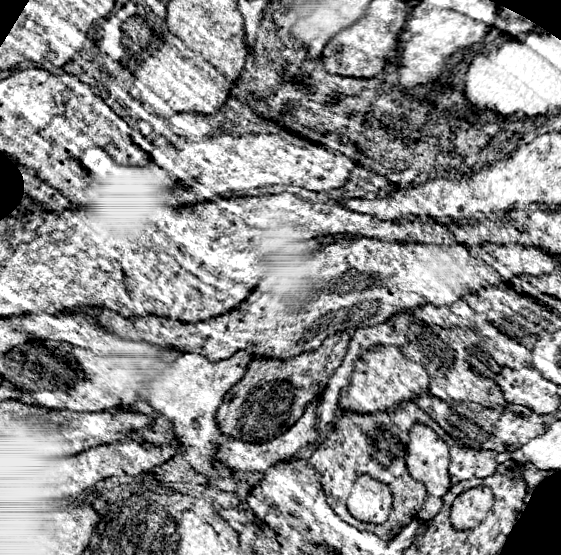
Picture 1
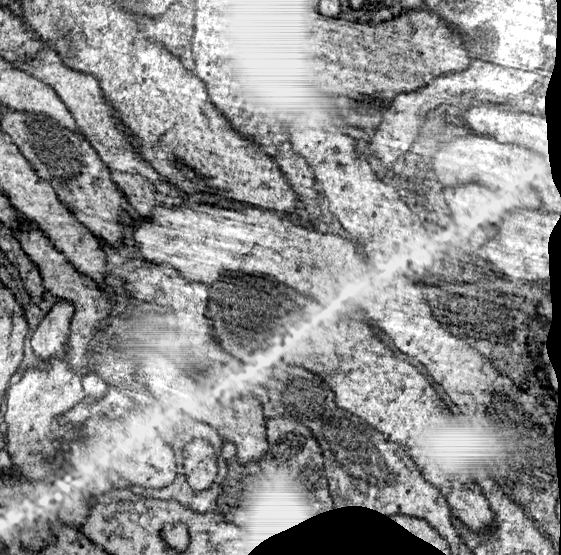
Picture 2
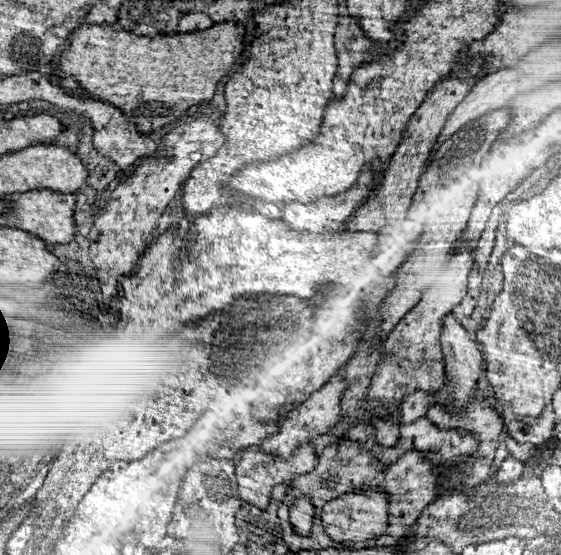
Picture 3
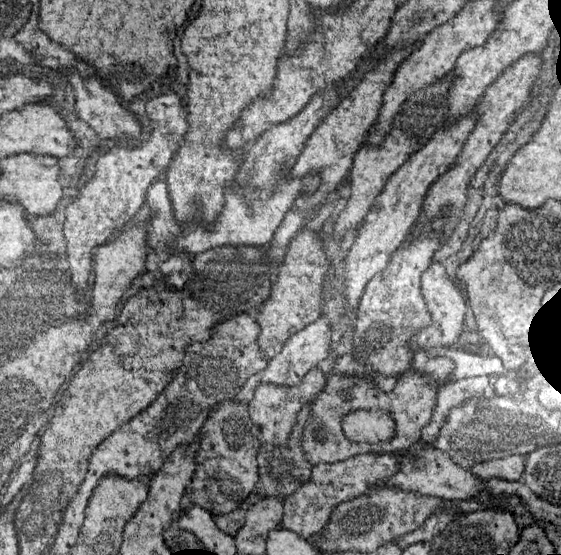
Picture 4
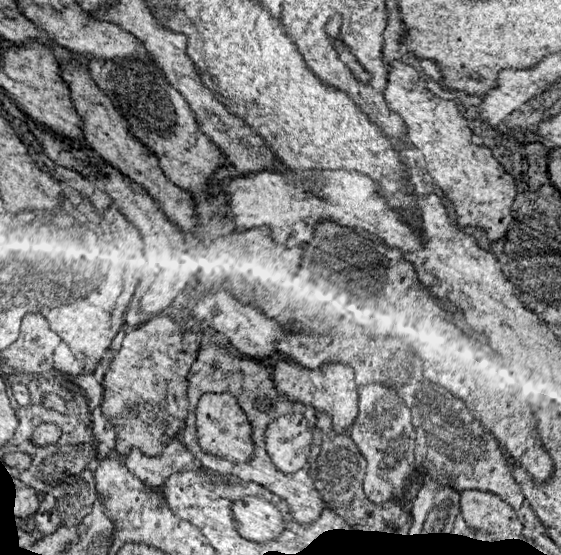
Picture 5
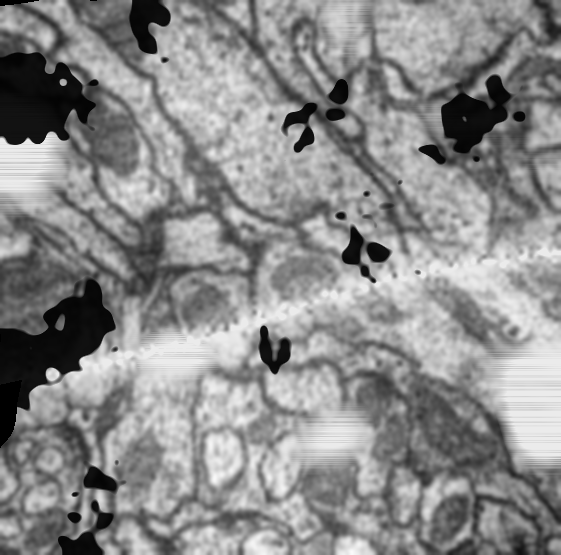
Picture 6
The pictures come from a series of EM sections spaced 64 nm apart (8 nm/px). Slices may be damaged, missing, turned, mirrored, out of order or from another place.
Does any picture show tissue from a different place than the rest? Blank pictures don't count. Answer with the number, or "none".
none

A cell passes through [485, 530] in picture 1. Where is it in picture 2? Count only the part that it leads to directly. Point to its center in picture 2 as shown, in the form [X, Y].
[130, 528]

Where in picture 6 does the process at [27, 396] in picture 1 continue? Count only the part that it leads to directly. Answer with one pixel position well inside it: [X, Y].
[124, 167]

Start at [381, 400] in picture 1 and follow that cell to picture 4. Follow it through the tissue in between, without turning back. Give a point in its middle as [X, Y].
[274, 411]

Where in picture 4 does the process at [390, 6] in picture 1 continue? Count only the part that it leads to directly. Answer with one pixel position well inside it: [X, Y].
[32, 181]

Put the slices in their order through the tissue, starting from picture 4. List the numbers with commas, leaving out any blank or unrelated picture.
4, 3, 2, 5, 6, 1

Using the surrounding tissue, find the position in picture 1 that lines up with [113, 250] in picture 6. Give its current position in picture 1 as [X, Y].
[150, 443]

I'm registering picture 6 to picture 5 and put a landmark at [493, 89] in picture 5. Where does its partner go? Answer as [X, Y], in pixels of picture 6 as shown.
[446, 88]

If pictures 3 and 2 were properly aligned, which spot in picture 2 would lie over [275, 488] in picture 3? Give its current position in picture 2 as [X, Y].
[227, 445]

